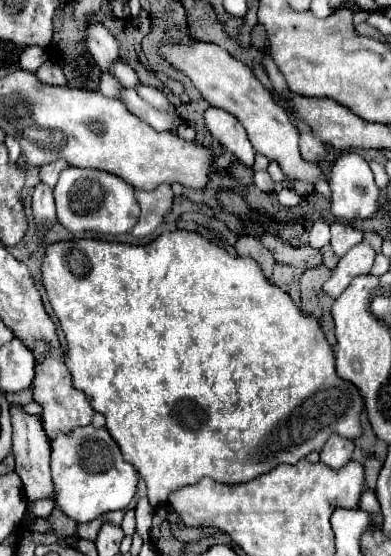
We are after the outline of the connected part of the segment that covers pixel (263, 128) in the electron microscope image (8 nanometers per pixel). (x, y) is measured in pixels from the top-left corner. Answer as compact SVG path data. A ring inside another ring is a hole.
M196 42L194 46L186 46L186 50L178 50L178 46L184 46L184 44L170 44L160 48L160 52L176 70L188 74L188 78L202 92L204 100L210 106L222 108L240 120L258 154L264 154L272 162L278 162L282 172L290 180L316 184L318 180L328 178L328 172L320 164L322 160L306 162L300 156L300 134L296 124L290 120L288 110L282 108L272 98L272 94L262 86L262 82L254 76L254 72L244 62L240 62L220 46L206 44L206 42ZM186 54L190 54L190 58L186 58ZM174 58L182 58L182 62L174 62Z

